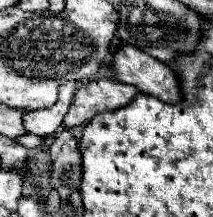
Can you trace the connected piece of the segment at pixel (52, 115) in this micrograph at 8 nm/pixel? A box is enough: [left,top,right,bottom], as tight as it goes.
[24,81,80,137]

